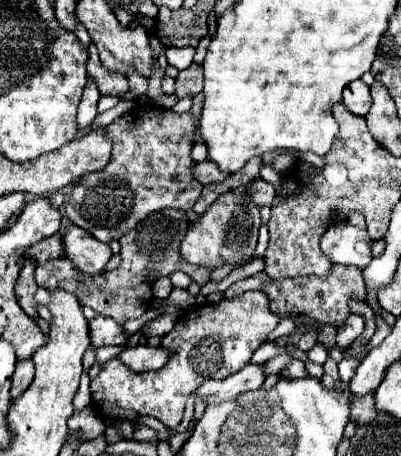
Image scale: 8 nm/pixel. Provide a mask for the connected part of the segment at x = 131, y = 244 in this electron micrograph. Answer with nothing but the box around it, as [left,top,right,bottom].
[36,208,210,324]

